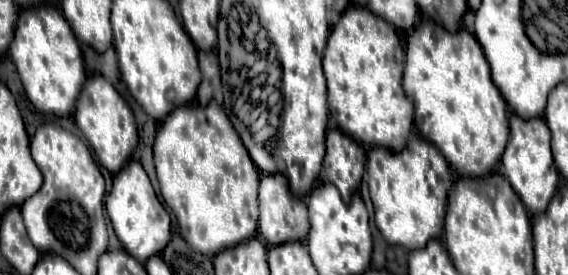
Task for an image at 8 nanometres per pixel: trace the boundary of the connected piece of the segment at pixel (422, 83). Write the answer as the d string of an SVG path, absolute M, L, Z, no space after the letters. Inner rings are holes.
M423 20L417 28L411 30L407 40L407 60L403 72L403 88L413 98L415 104L415 126L421 136L435 144L445 160L461 176L487 176L499 156L503 154L503 144L507 144L507 104L495 88L489 72L489 64L479 48L479 42L461 28L457 34L449 34L443 26Z

